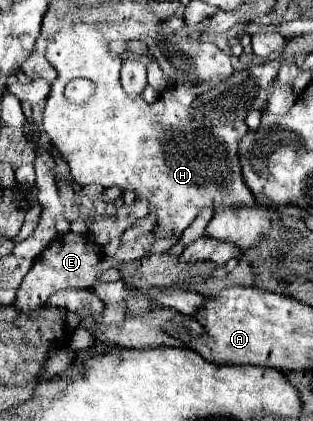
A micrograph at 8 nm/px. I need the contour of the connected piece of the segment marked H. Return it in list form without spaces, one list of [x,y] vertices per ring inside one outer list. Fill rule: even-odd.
[[[89,24],[59,32],[47,46],[47,60],[59,76],[45,104],[43,128],[67,160],[77,184],[117,186],[147,200],[151,214],[157,218],[153,230],[157,238],[181,234],[205,206],[237,208],[237,194],[243,194],[239,140],[247,132],[245,122],[217,130],[197,130],[189,118],[191,102],[223,82],[219,81],[223,74],[217,72],[227,72],[227,64],[217,66],[217,60],[213,60],[213,66],[207,66],[207,74],[215,80],[213,84],[171,86],[153,104],[147,104],[141,96],[129,96],[123,90],[119,82],[121,56],[111,54],[109,42]],[[73,78],[89,78],[97,84],[97,92],[89,102],[71,104],[65,100],[63,88]]]

